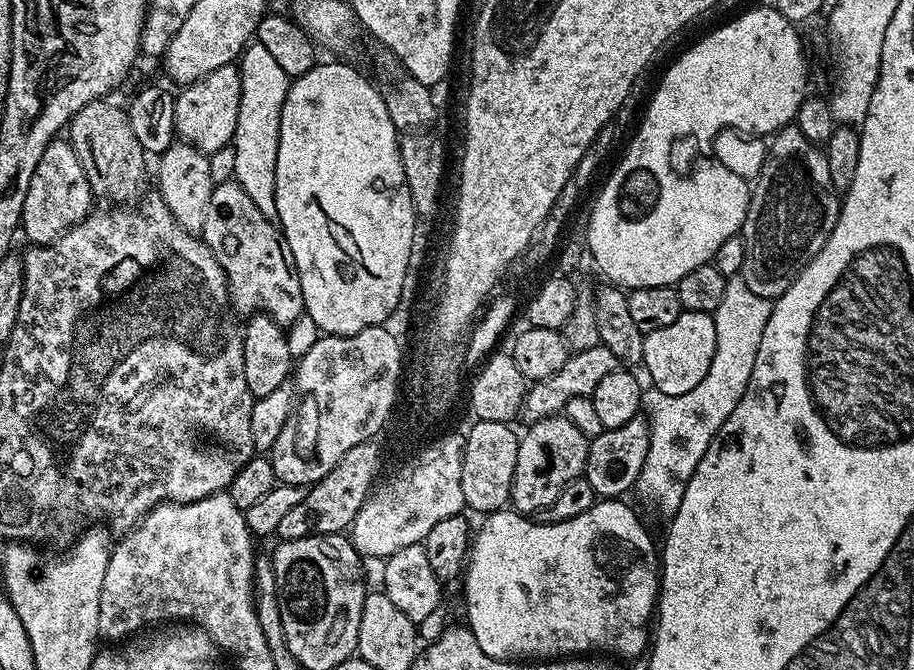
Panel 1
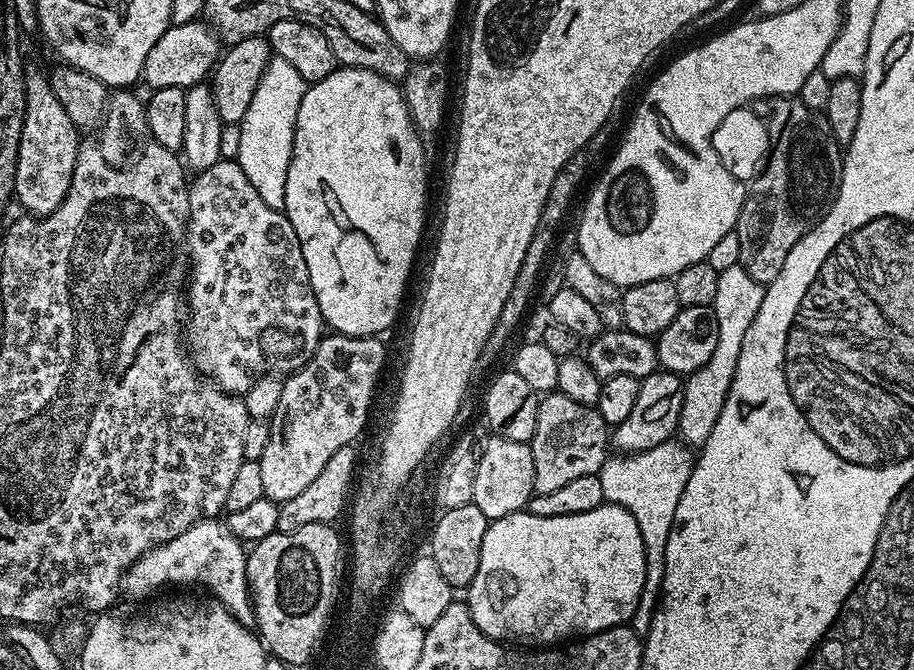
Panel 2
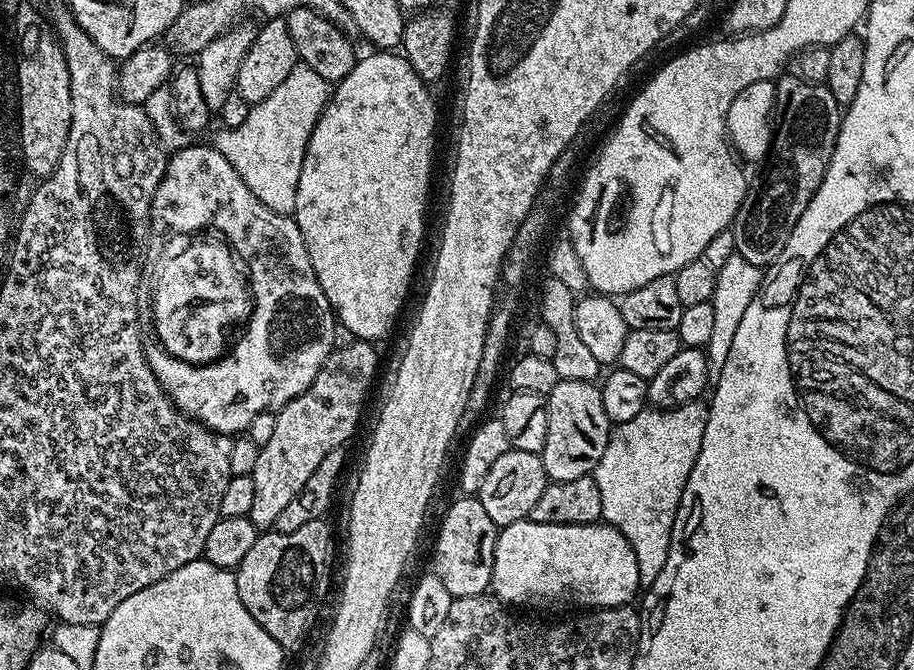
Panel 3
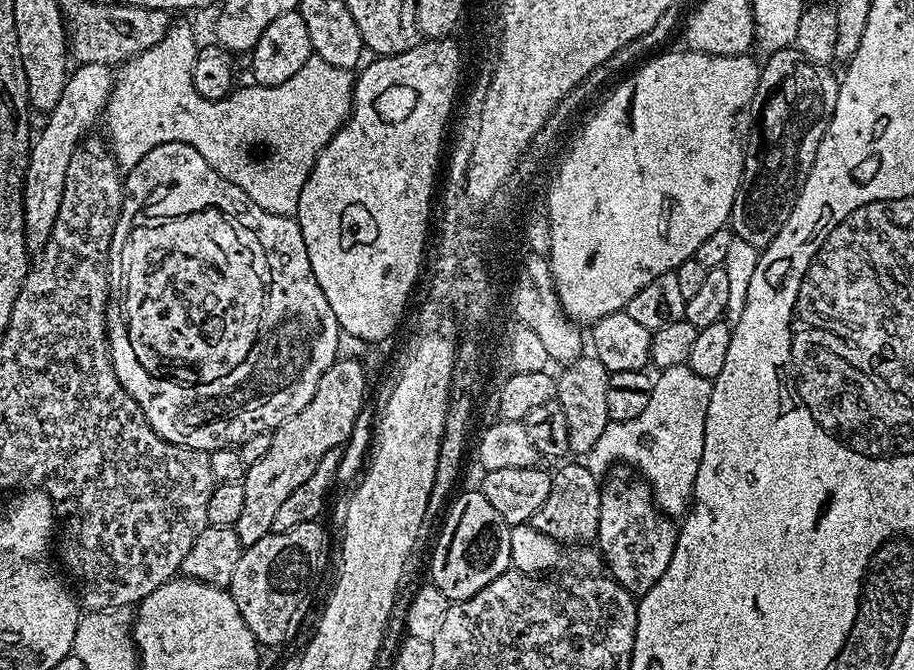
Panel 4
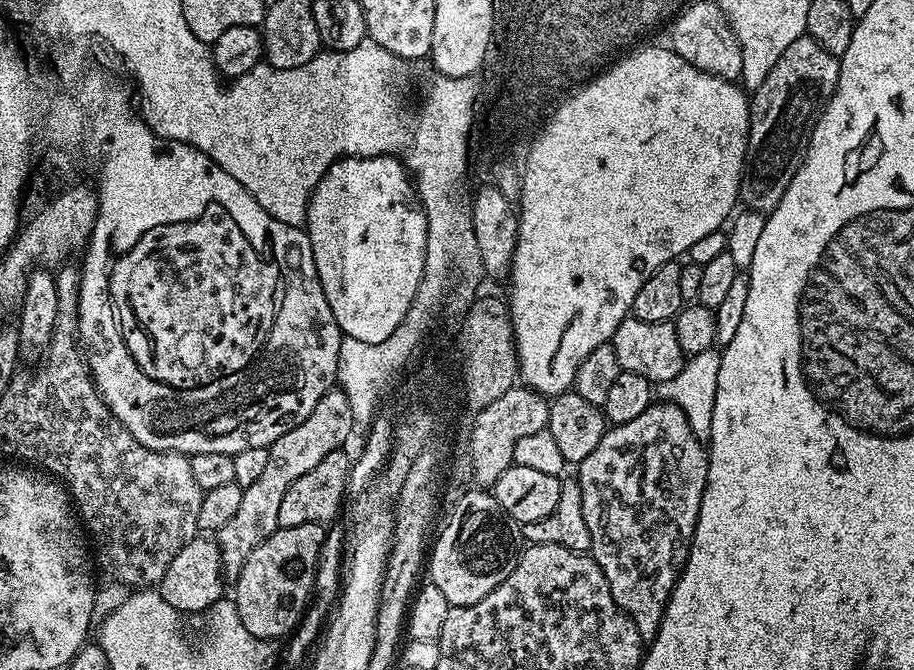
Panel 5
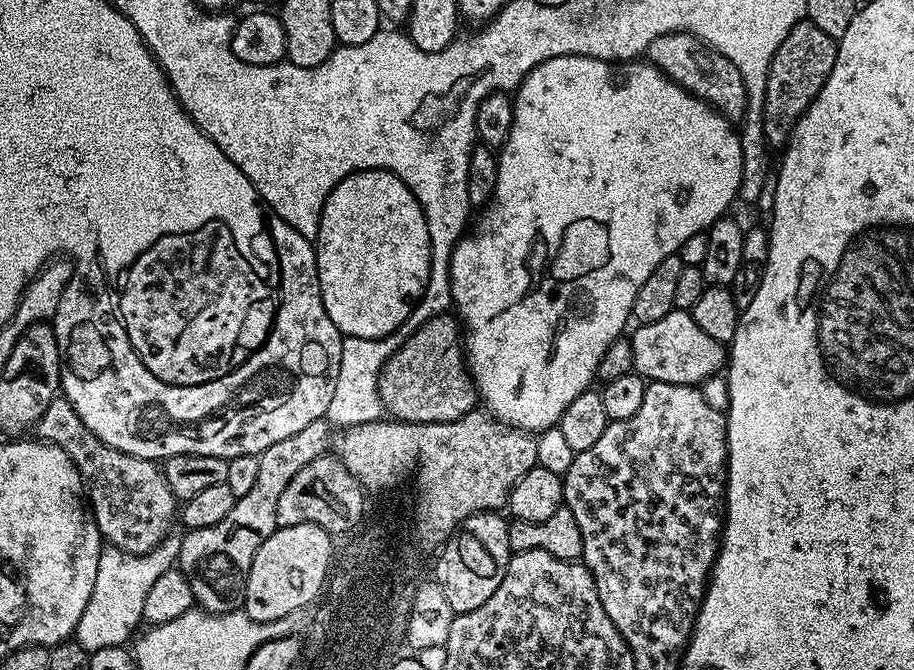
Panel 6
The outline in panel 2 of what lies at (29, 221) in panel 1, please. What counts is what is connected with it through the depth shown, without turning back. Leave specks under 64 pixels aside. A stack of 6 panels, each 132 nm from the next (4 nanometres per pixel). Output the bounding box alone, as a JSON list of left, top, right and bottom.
[14,67,82,218]

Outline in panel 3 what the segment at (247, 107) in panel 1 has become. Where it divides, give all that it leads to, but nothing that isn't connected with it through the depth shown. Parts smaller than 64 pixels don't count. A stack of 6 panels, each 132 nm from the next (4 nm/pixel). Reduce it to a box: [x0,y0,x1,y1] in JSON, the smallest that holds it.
[214,66,330,216]

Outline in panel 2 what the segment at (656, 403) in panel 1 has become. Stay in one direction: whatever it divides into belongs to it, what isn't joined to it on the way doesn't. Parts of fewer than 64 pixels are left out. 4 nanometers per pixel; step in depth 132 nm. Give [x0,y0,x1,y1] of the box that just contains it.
[678,264,765,446]

